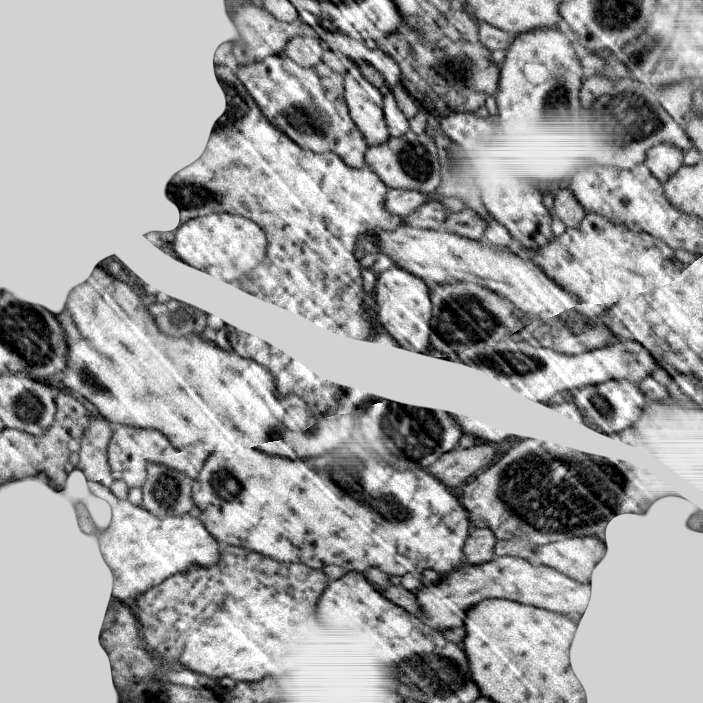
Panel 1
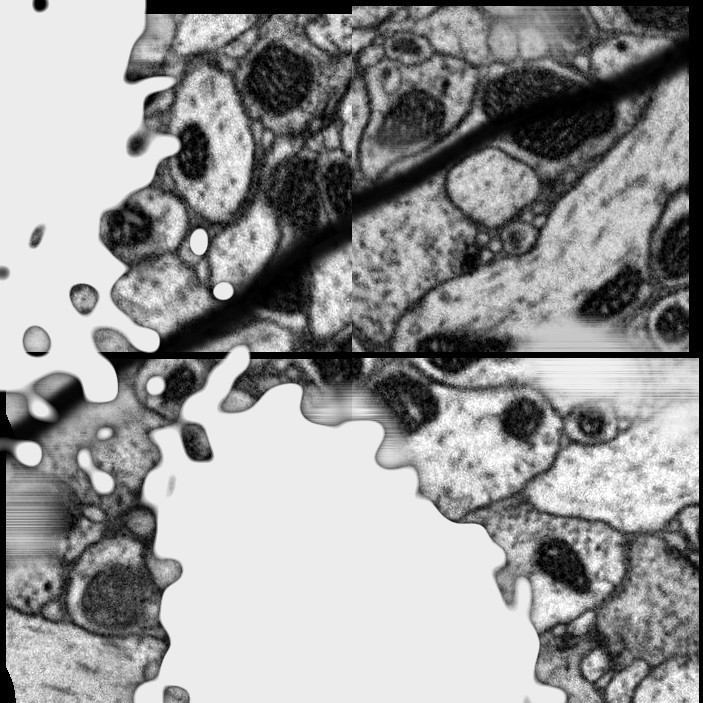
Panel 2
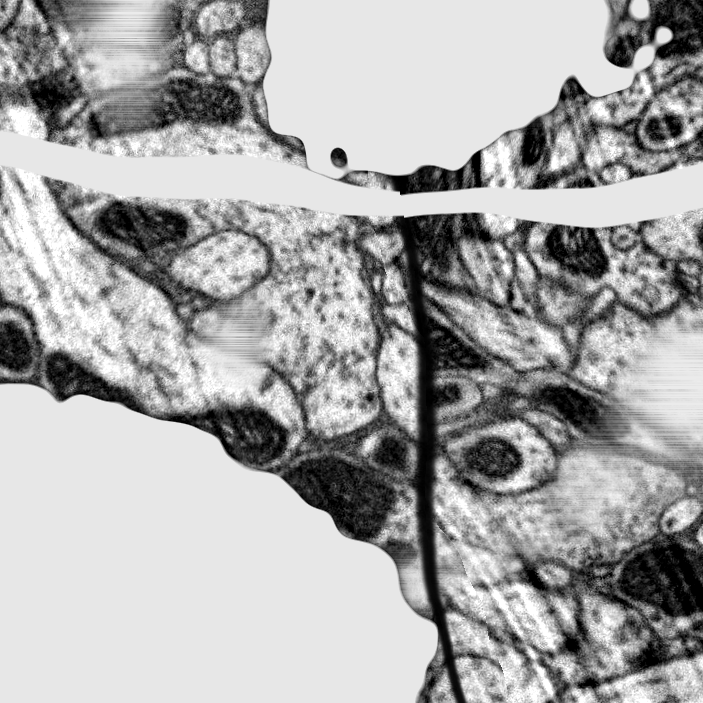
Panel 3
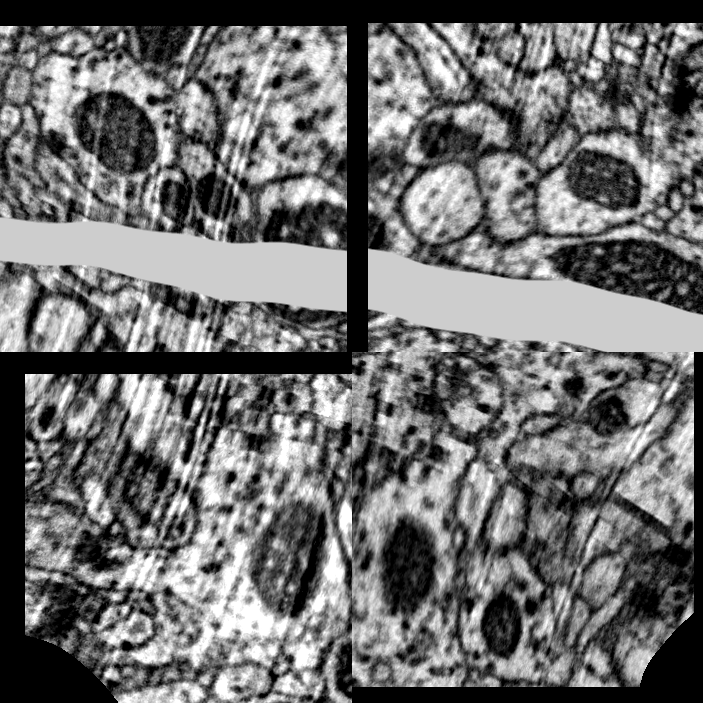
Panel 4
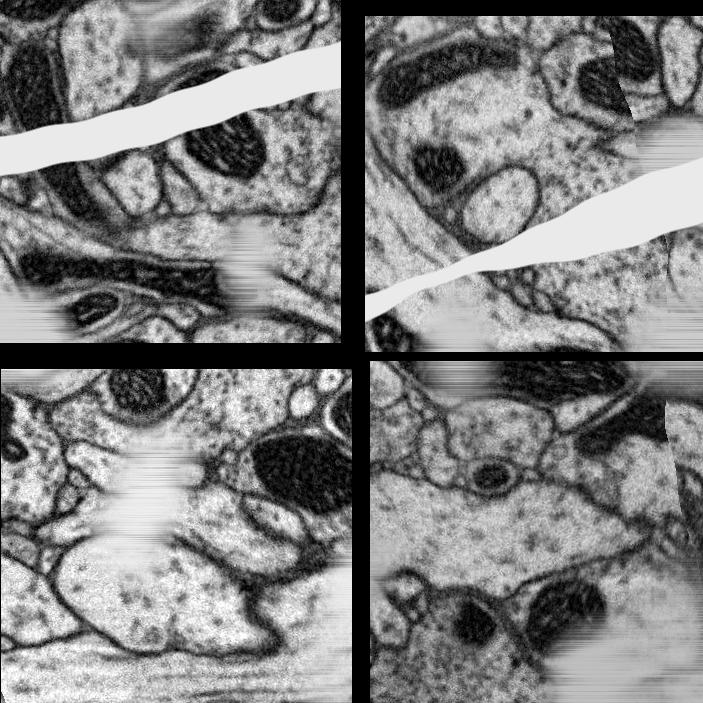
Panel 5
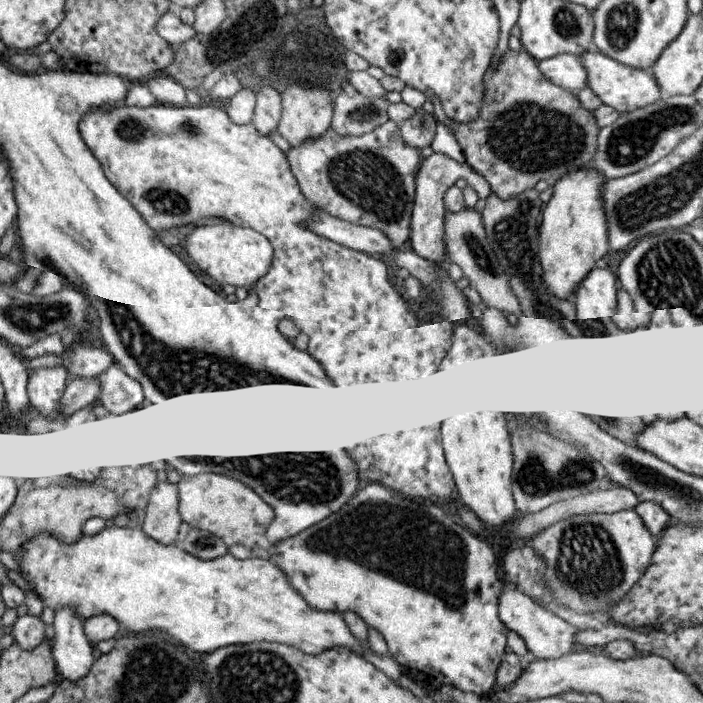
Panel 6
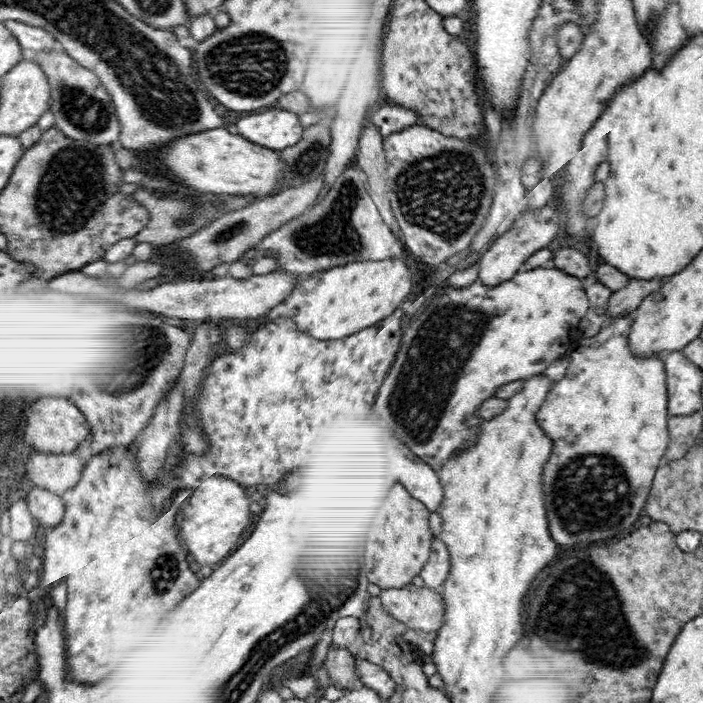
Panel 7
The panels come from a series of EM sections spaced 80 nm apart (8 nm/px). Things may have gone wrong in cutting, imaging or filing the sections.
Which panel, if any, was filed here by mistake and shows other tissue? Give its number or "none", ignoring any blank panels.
4

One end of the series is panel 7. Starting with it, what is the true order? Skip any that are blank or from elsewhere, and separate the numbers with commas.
7, 6, 5, 3, 2, 1

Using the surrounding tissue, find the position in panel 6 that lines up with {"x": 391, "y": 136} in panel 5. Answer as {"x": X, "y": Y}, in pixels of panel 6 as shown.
{"x": 122, "y": 170}

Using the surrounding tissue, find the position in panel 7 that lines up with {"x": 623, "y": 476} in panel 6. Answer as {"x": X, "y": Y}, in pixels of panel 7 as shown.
{"x": 352, "y": 152}

